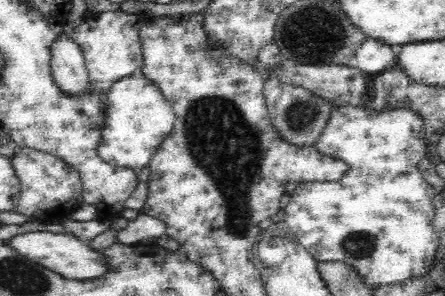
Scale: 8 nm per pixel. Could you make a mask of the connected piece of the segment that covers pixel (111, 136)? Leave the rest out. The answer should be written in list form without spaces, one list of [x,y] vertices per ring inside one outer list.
[[[142,70],[120,77],[120,80],[112,82],[105,98],[105,116],[100,129],[98,155],[107,163],[140,172],[149,166],[158,146],[172,132],[175,118],[160,87],[146,77]]]

